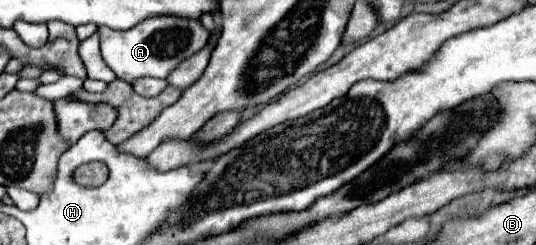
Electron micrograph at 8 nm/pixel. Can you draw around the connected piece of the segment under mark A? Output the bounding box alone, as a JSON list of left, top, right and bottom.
[97,17,209,83]

